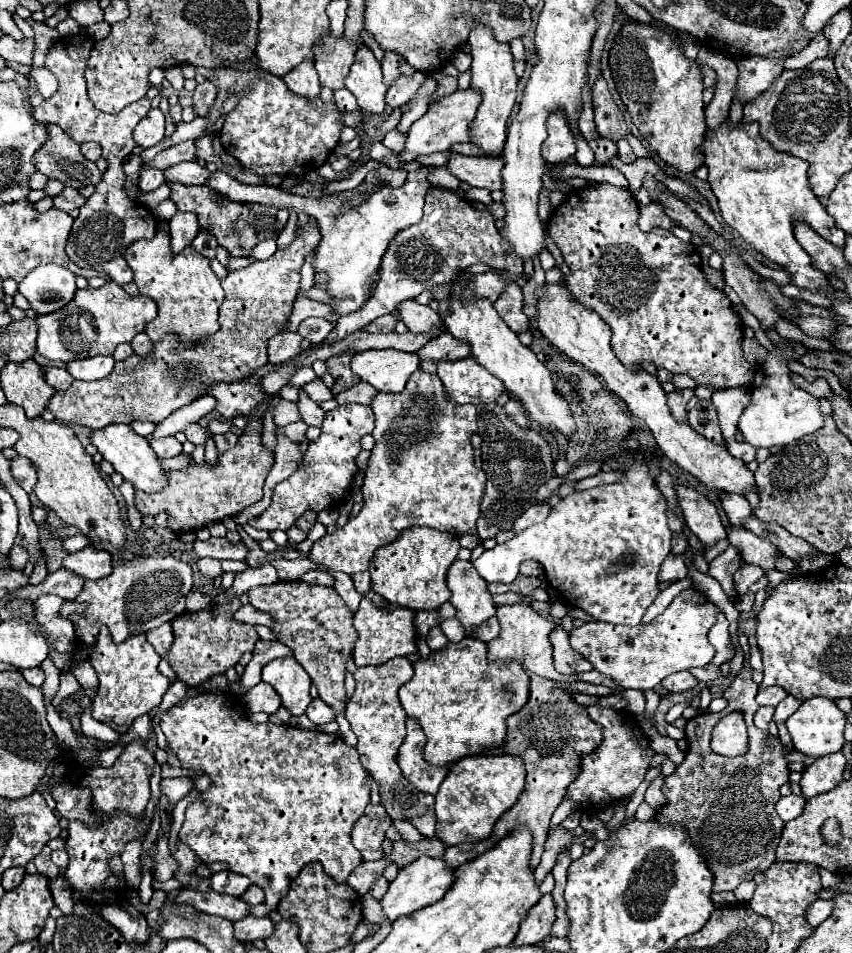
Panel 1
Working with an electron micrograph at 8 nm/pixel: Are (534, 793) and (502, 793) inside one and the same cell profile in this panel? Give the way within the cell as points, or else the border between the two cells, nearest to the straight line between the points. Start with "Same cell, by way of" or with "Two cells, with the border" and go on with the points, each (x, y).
Two cells, with the border (498, 821), (506, 811), (509, 811), (515, 805), (515, 802), (518, 802), (520, 795), (522, 795), (525, 789), (525, 778), (527, 775), (525, 766)

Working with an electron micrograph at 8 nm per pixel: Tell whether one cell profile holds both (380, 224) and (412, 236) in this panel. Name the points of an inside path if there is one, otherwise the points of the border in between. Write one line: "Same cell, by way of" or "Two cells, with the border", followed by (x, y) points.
Two cells, with the border (379, 274), (382, 257), (386, 254), (388, 245), (396, 236), (396, 233), (420, 222), (423, 215), (425, 196), (427, 190), (432, 186)

